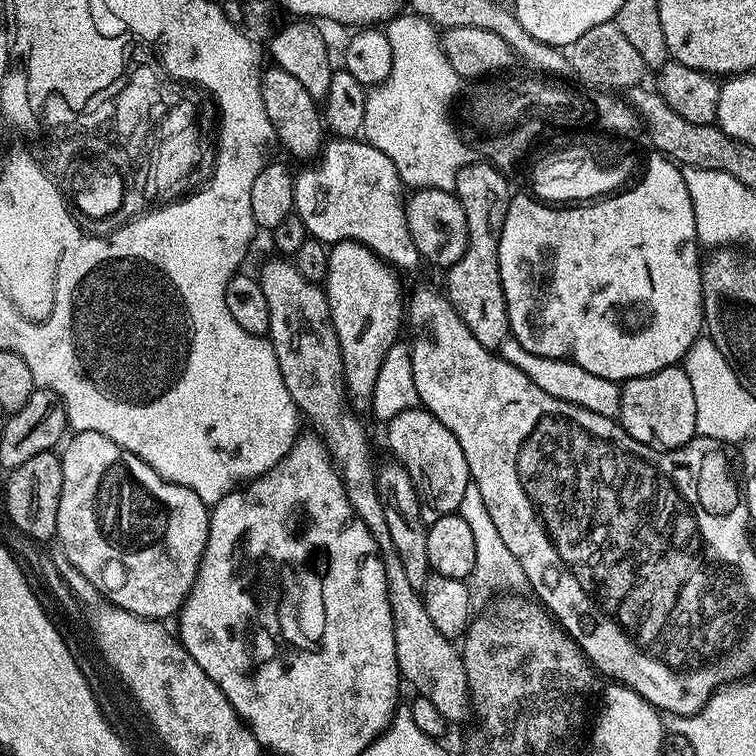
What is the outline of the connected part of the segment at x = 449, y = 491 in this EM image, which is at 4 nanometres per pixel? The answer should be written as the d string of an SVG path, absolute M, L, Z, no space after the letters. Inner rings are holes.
M423 407L408 408L394 419L387 421L388 444L397 461L403 464L414 482L423 511L436 516L447 516L455 513L463 505L464 495L470 483L466 454L458 446L458 438L434 418Z

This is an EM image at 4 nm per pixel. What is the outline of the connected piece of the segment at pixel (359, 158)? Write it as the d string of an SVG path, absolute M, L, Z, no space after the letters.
M336 138L323 149L319 163L305 168L308 169L296 176L294 212L300 216L311 239L322 240L329 246L341 240L356 240L400 270L421 263L422 257L414 246L406 220L406 185L400 180L394 162L386 154L360 138Z

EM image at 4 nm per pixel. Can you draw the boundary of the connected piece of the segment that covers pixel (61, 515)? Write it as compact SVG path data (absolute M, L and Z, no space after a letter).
M78 432L63 445L64 452L60 456L60 465L62 466L62 494L58 502L58 522L56 523L55 539L60 540L58 544L59 551L70 558L70 562L77 567L89 579L91 583L100 592L101 597L109 605L126 610L135 616L145 616L148 620L167 621L167 616L175 617L180 609L184 607L184 599L188 597L188 591L196 580L196 572L200 568L200 559L204 553L204 547L208 541L208 517L210 515L209 505L194 494L186 486L178 486L166 478L162 478L142 458L138 458L130 450L118 446L118 442L110 442L97 432Z

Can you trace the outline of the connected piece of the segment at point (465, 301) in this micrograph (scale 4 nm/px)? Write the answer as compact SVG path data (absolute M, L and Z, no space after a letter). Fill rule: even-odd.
M475 162L461 169L454 191L462 210L466 210L468 245L466 246L466 254L462 254L462 258L458 258L458 262L452 268L447 269L448 289L446 289L446 295L448 301L452 303L453 310L462 318L462 322L466 322L470 334L474 334L474 338L478 338L478 342L482 342L482 346L489 350L500 350L504 339L507 341L510 336L506 294L502 290L502 274L498 266L498 246L500 245L502 226L506 222L506 210L514 195L513 189L508 189L508 180L509 177L500 172L495 165L489 162Z

